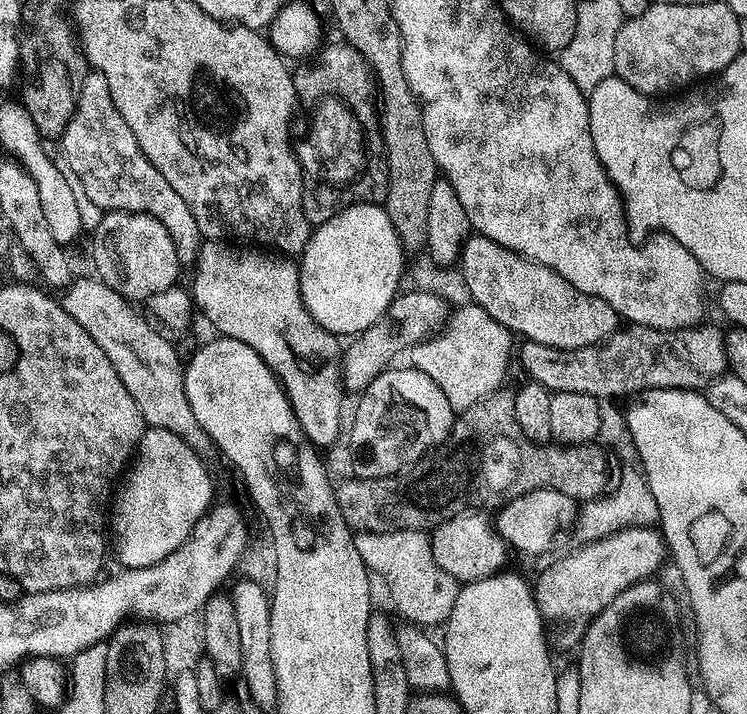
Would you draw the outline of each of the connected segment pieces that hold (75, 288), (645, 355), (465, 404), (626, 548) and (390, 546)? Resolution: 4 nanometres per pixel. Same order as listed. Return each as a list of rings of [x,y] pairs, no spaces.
[[[99,278],[73,279],[63,289],[62,303],[66,314],[70,314],[70,318],[74,318],[74,322],[102,346],[102,354],[106,354],[110,366],[118,370],[122,386],[126,386],[130,398],[138,402],[138,410],[142,410],[147,427],[170,430],[170,434],[178,434],[197,450],[209,447],[208,435],[202,426],[198,426],[198,418],[194,418],[194,410],[190,410],[190,402],[186,402],[182,356],[180,360],[176,346],[170,340],[162,338],[137,309],[136,312],[132,309],[135,307],[129,301]]]
[[[701,322],[690,328],[658,330],[641,324],[616,329],[601,344],[562,350],[524,340],[518,348],[518,360],[528,371],[529,381],[546,386],[548,391],[590,394],[601,402],[611,396],[631,398],[638,392],[655,388],[707,389],[719,376],[725,375],[728,359],[724,353],[724,332]]]
[[[468,302],[465,308],[455,309],[443,332],[425,338],[410,349],[411,367],[422,370],[422,374],[430,374],[434,382],[446,394],[446,402],[457,413],[465,412],[482,398],[497,391],[508,372],[508,359],[513,359],[513,333],[506,326],[494,322],[482,306]]]
[[[655,527],[623,528],[606,538],[580,544],[573,552],[546,565],[540,577],[534,580],[534,591],[549,645],[553,649],[575,649],[583,640],[590,622],[594,622],[594,618],[602,614],[622,590],[639,580],[655,577],[664,564],[664,555],[667,557],[669,552],[663,535]]]
[[[403,528],[393,532],[356,532],[354,546],[373,577],[381,576],[396,608],[412,626],[443,625],[454,610],[458,581],[448,576],[432,558],[432,544],[427,531]]]

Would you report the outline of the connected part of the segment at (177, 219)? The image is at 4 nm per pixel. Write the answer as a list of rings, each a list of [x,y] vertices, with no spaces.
[[[89,71],[88,77],[82,82],[82,90],[78,94],[78,106],[70,118],[64,133],[58,138],[59,155],[70,162],[70,170],[82,182],[82,190],[86,190],[86,195],[105,212],[149,212],[166,230],[170,233],[170,238],[174,238],[174,248],[178,250],[178,258],[181,265],[192,266],[196,263],[196,256],[200,252],[202,237],[198,230],[198,222],[194,222],[194,214],[190,214],[190,206],[182,202],[182,197],[174,191],[174,186],[158,174],[158,170],[142,154],[138,146],[138,138],[134,138],[130,126],[126,126],[126,121],[118,114],[118,106],[114,106],[114,98],[110,94],[110,86],[106,78],[98,71]]]

